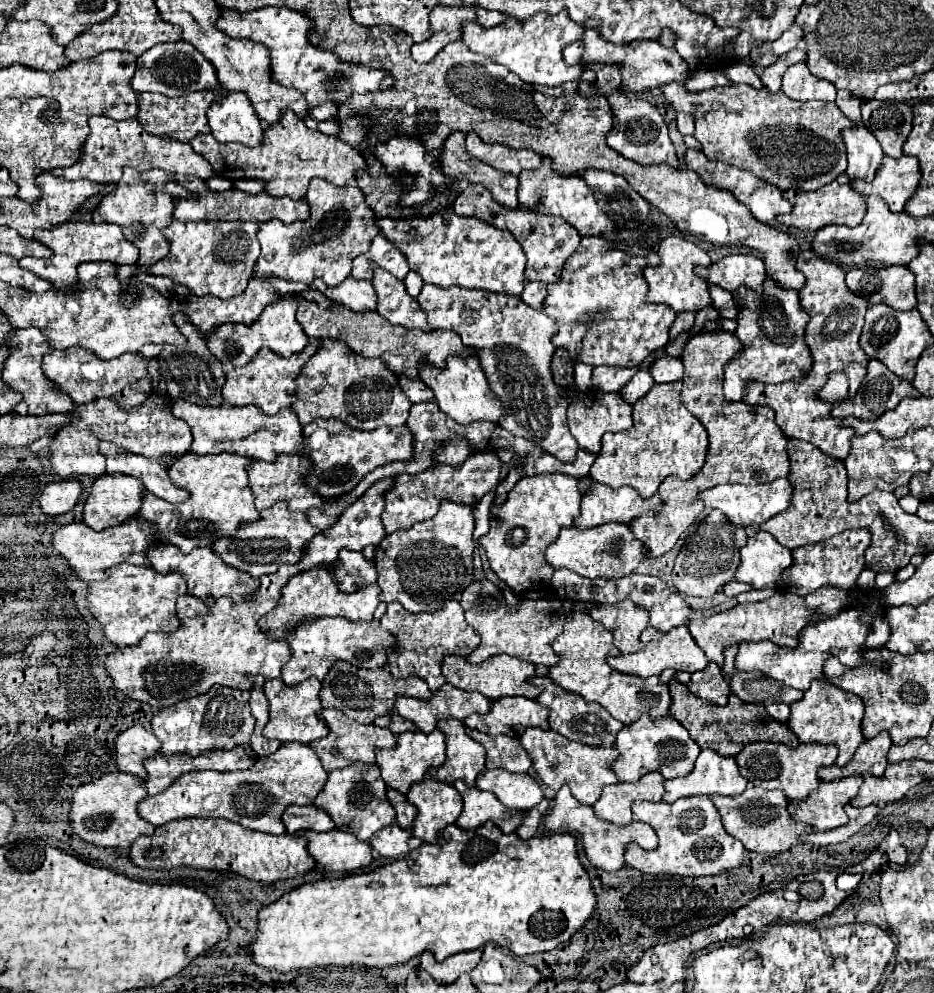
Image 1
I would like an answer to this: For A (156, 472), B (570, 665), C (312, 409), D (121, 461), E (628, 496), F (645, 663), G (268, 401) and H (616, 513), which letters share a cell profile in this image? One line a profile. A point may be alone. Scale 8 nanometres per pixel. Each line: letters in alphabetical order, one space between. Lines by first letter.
A D
B
C
E H
F
G

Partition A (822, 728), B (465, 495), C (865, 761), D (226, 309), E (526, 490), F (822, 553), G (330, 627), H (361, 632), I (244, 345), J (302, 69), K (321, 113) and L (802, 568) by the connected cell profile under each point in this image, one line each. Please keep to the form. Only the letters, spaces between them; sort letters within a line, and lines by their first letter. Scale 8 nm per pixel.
A
B
C
D
E
F L
G H
I
J
K

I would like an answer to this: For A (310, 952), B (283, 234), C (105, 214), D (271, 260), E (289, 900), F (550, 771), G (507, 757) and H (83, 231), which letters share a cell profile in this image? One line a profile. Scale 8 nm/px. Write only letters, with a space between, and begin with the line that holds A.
A E
B D
C
F
G
H

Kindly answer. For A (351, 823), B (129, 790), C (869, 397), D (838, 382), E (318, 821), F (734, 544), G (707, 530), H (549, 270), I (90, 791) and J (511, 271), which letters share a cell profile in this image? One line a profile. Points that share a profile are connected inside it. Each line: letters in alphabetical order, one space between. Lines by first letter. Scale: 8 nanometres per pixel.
A
B I
C
D
E
F G
H
J

